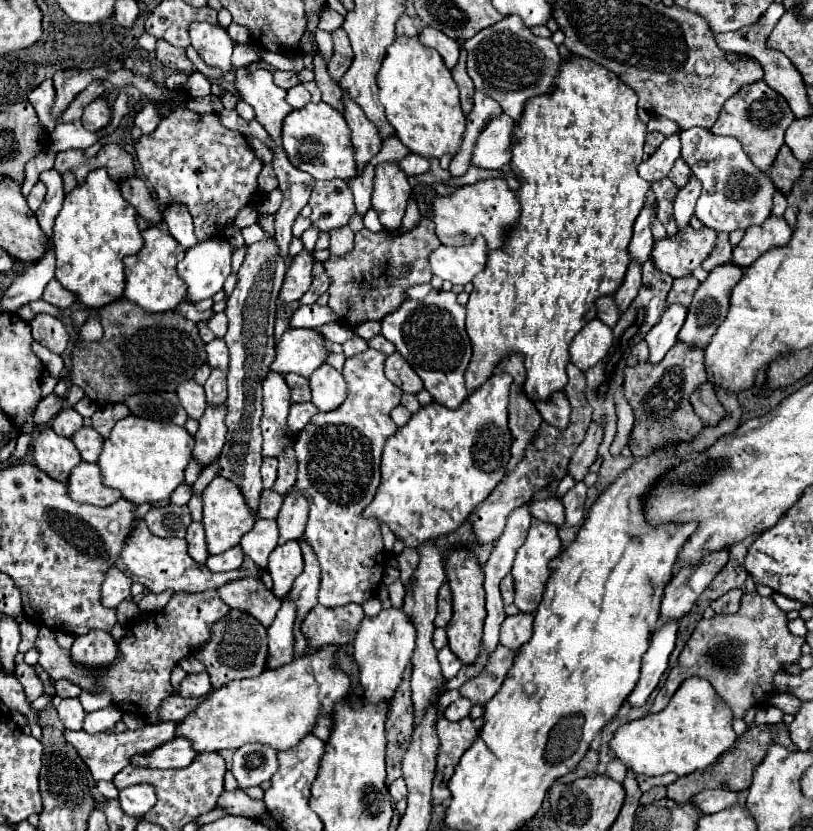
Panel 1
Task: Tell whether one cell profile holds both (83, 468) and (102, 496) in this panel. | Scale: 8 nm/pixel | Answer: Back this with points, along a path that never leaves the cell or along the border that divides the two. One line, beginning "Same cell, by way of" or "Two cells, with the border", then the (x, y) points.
Same cell, by way of (94, 482)

